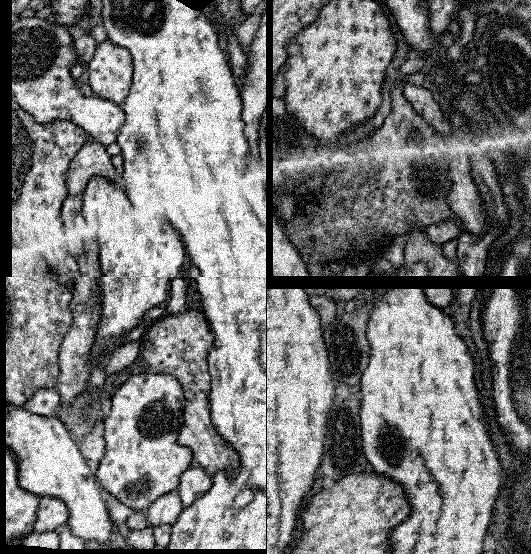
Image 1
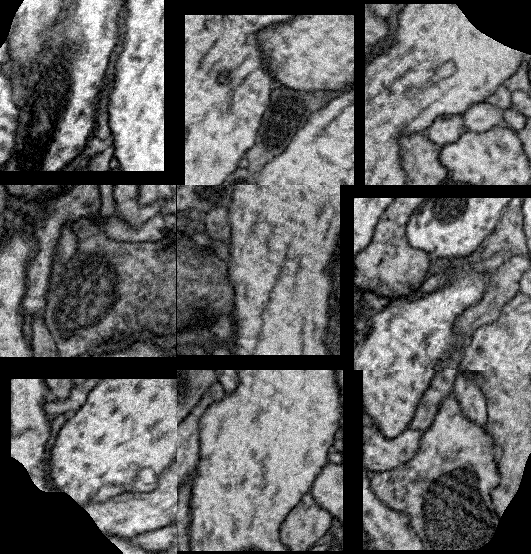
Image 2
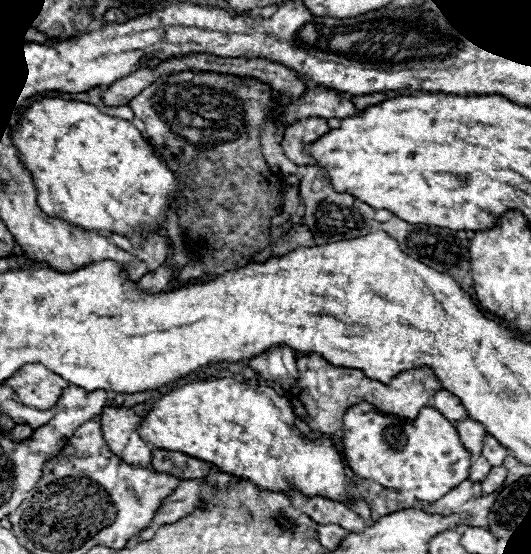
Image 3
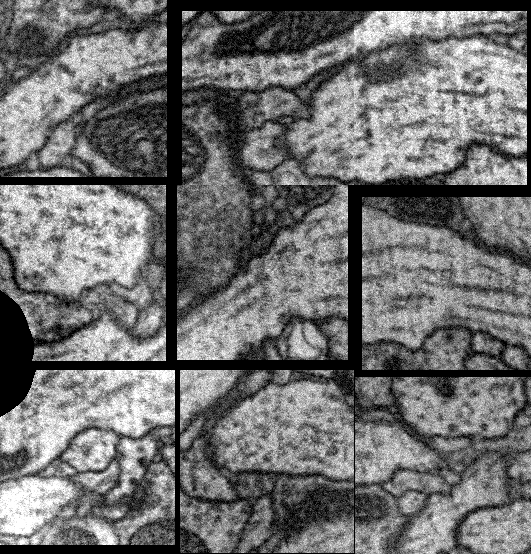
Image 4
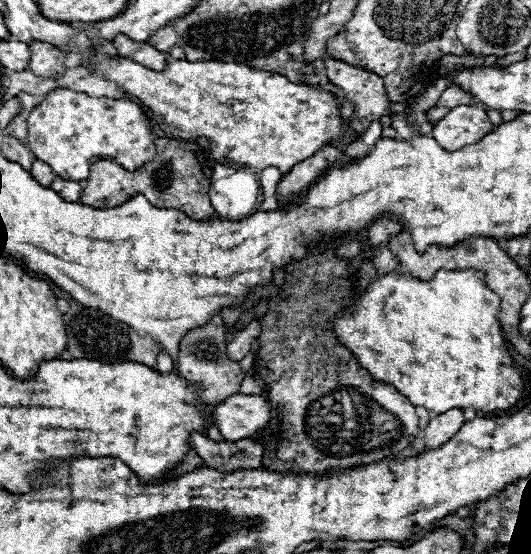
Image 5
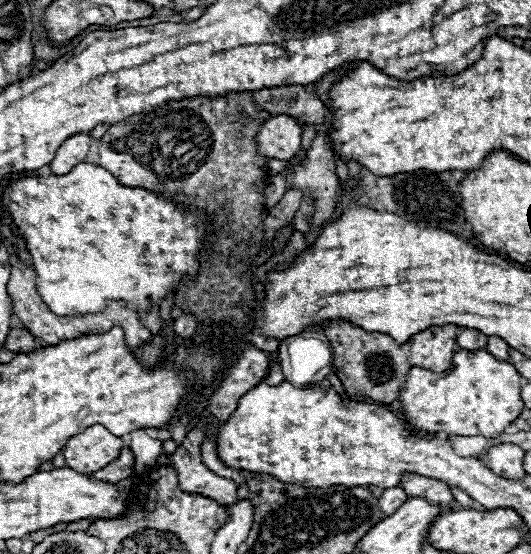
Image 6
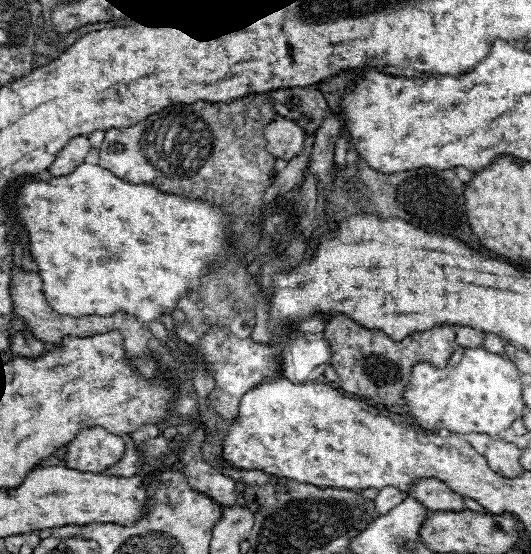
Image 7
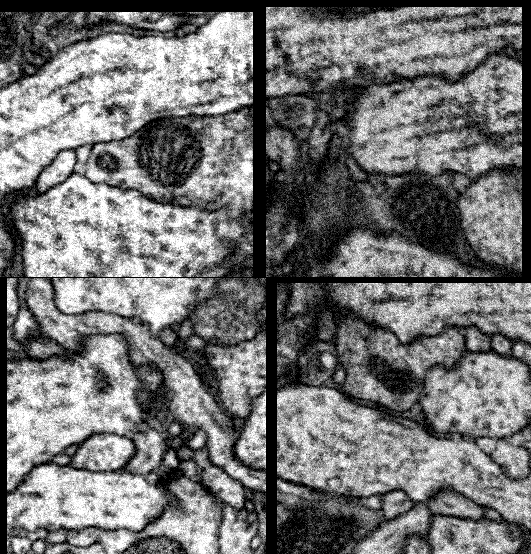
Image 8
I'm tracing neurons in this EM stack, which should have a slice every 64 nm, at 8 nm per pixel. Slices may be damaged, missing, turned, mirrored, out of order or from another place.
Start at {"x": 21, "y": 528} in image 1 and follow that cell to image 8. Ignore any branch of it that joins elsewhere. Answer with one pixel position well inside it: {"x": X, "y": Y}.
{"x": 451, "y": 539}

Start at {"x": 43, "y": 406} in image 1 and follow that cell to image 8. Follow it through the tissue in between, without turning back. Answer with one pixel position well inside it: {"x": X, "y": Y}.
{"x": 396, "y": 503}

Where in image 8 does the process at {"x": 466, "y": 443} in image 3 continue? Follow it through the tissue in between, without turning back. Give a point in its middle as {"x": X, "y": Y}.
{"x": 501, "y": 344}

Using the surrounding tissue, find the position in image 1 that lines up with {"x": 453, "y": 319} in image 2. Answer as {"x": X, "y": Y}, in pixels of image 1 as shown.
{"x": 98, "y": 329}

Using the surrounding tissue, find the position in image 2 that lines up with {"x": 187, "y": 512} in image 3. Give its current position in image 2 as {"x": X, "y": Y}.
{"x": 484, "y": 404}

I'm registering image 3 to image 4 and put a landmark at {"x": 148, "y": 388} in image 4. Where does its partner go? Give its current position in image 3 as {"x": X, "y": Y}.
{"x": 115, "y": 349}

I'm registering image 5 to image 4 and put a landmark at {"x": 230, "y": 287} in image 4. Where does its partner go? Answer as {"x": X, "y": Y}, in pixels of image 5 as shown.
{"x": 297, "y": 263}

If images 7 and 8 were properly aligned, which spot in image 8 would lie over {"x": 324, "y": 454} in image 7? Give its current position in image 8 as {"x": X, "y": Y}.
{"x": 335, "y": 459}

